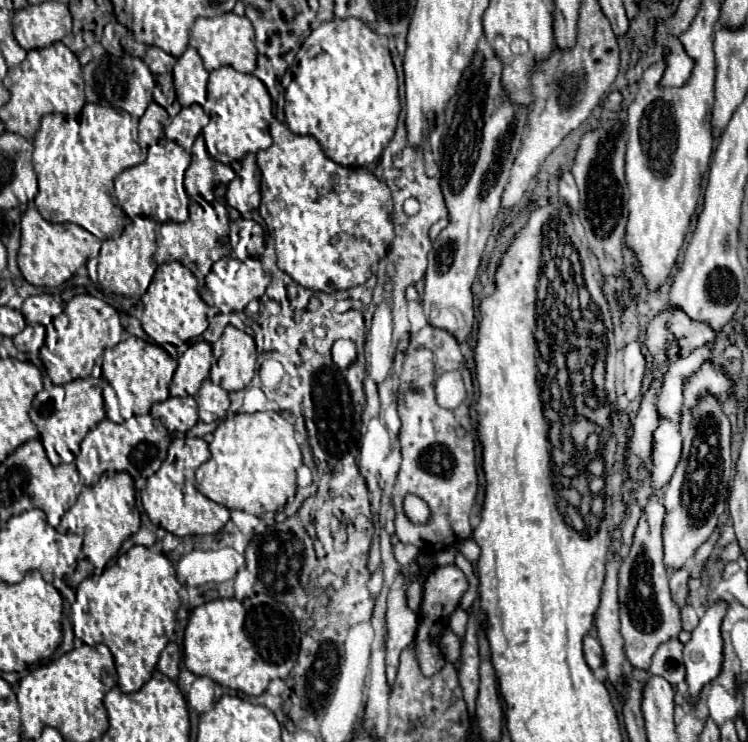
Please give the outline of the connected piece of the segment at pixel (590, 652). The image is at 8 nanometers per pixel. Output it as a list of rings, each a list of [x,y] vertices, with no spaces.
[[[585,636],[585,638],[583,638],[583,652],[585,652],[587,666],[589,666],[591,670],[603,668],[605,658],[603,658],[603,648],[601,648],[601,644],[599,644],[597,638],[593,638],[593,636]]]

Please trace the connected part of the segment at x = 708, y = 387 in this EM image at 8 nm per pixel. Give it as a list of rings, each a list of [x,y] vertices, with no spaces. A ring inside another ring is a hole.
[[[705,360],[701,368],[683,384],[683,406],[681,414],[693,414],[703,394],[711,394],[717,402],[725,402],[731,394],[731,382],[721,366],[713,360]]]

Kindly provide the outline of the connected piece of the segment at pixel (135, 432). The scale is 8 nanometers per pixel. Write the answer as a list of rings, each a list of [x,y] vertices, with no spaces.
[[[149,414],[133,416],[121,424],[115,424],[105,418],[81,442],[81,452],[75,458],[75,466],[83,478],[83,484],[87,486],[97,484],[101,474],[107,470],[129,472],[135,478],[135,482],[143,482],[151,474],[155,474],[163,464],[163,460],[167,458],[169,442],[171,442],[171,436],[165,430],[165,426]]]

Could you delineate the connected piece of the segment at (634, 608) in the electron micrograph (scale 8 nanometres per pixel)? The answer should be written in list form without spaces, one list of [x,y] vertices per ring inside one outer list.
[[[655,492],[649,496],[647,506],[635,528],[633,544],[629,556],[619,566],[619,608],[621,608],[621,634],[625,638],[625,654],[629,662],[637,668],[649,670],[651,656],[655,648],[669,638],[675,638],[681,630],[679,608],[673,606],[669,592],[669,576],[663,568],[663,546],[661,546],[661,526],[663,526],[665,506],[661,496]]]

